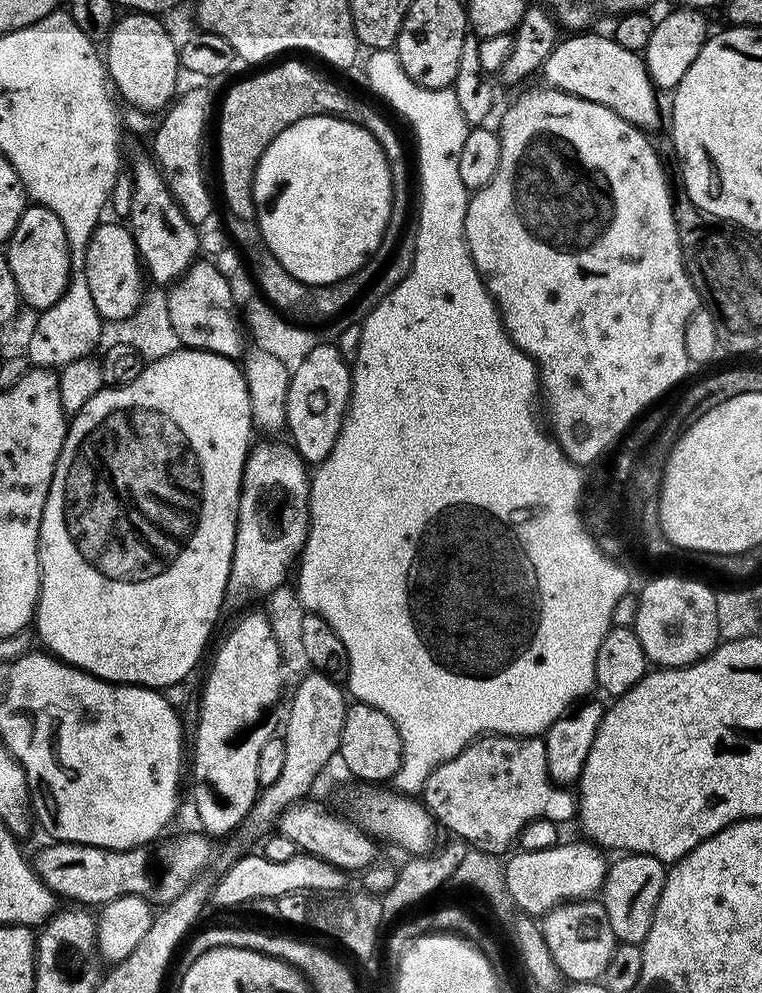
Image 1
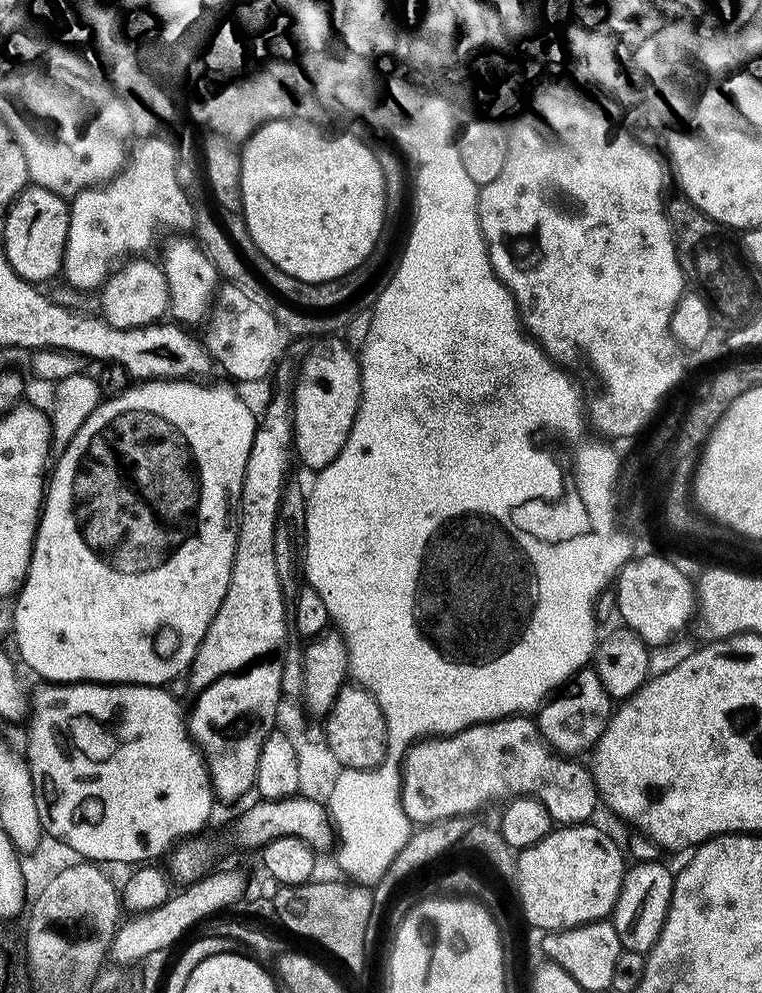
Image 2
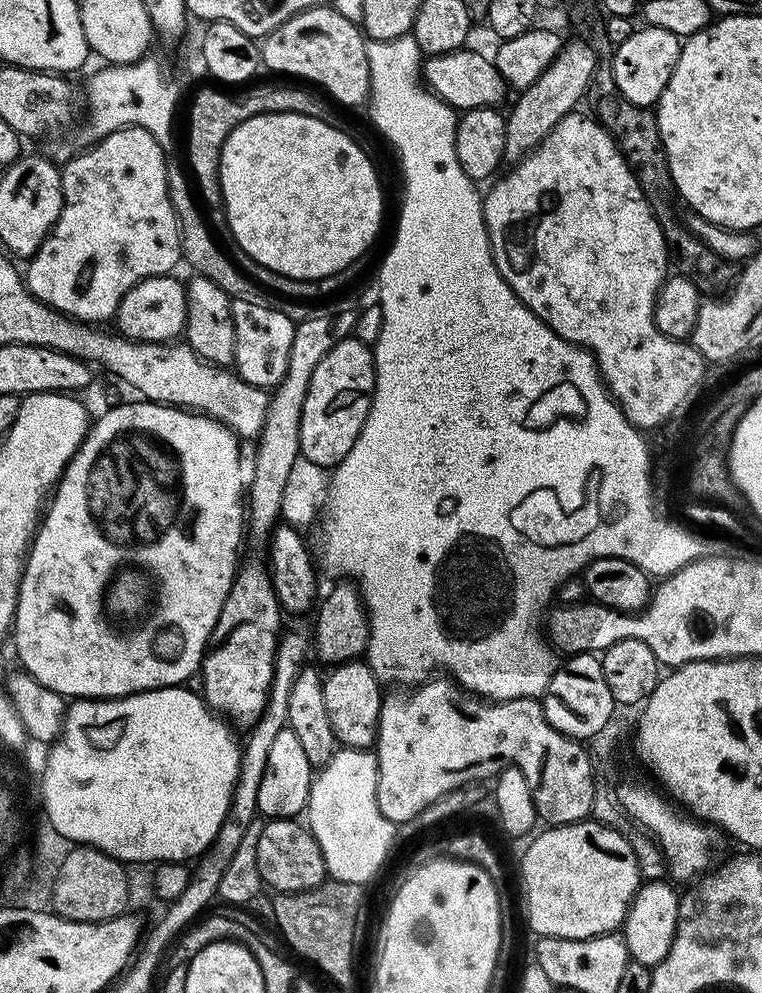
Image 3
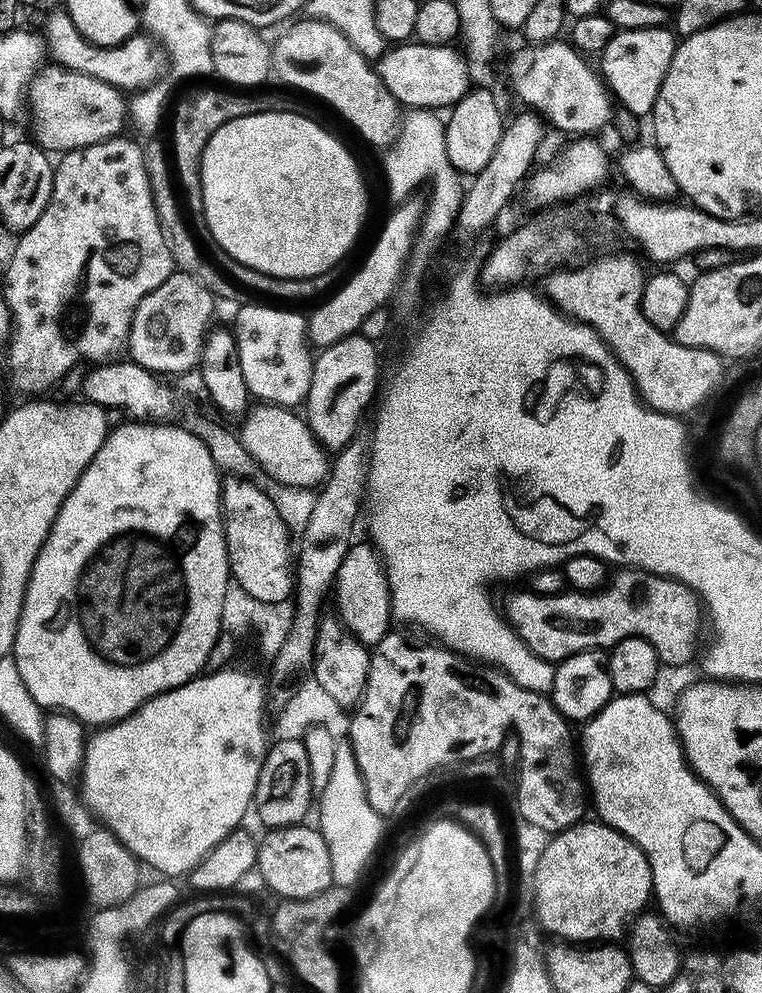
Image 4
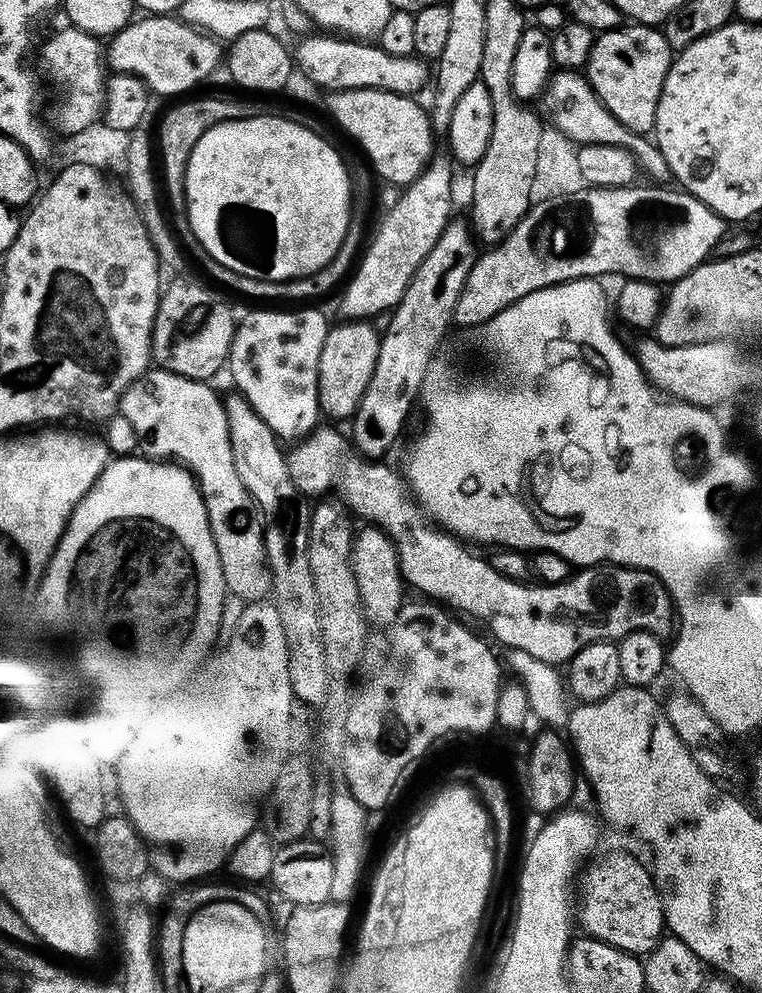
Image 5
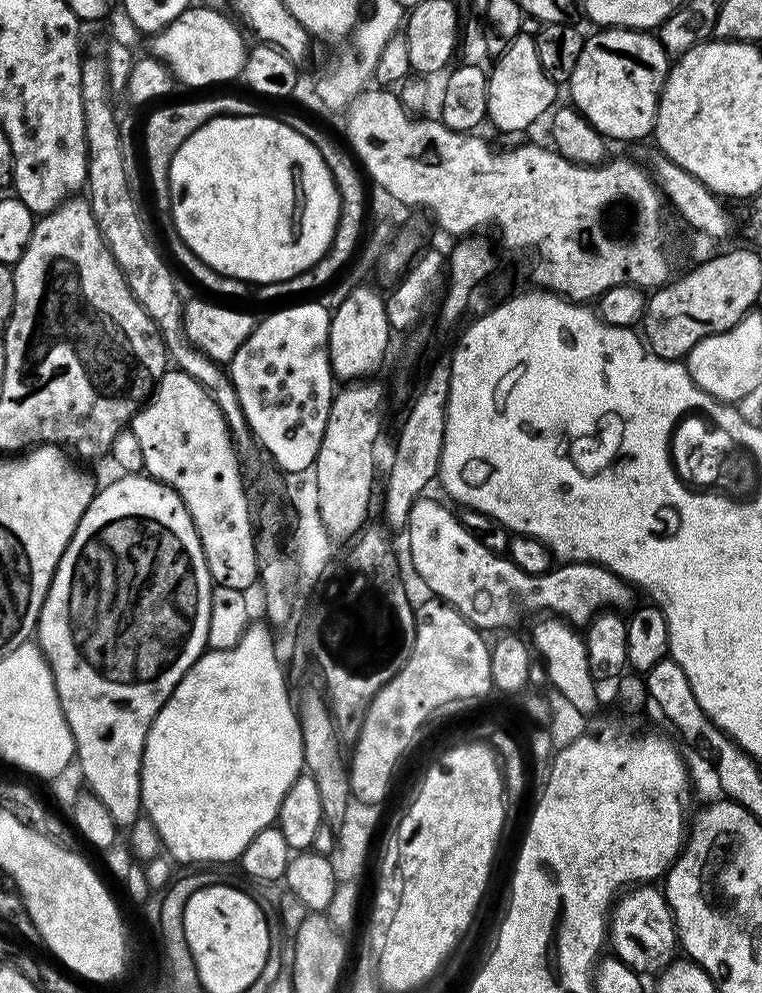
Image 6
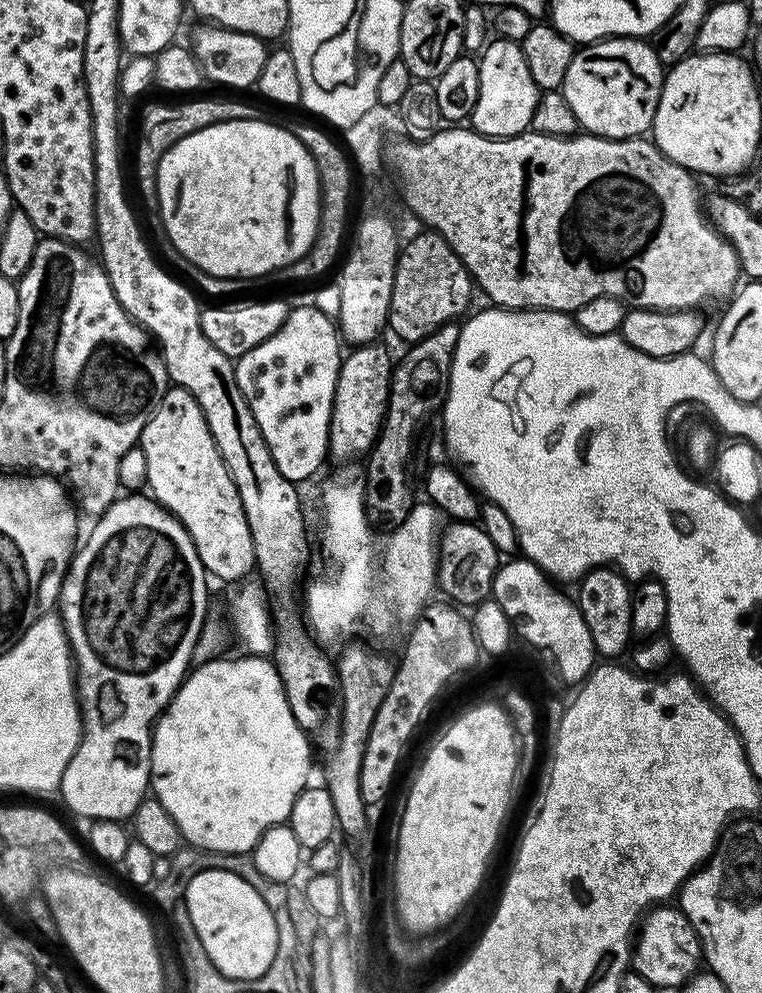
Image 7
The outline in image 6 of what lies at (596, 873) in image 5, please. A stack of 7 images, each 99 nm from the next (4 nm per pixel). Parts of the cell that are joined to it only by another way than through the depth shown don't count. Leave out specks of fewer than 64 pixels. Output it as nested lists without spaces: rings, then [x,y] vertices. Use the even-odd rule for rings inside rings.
[[[636,886],[625,891],[610,909],[607,939],[610,941],[610,948],[614,955],[638,973],[652,972],[651,974],[656,974],[663,970],[667,964],[672,963],[678,952],[676,919],[672,917],[672,911],[663,891],[656,886]]]

